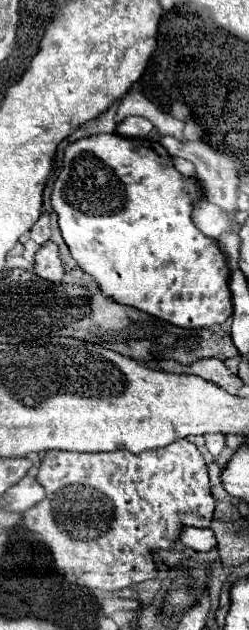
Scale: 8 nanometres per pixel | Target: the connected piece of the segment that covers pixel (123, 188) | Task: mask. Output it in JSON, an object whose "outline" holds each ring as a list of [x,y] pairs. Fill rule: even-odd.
{"outline":[[[99,133],[99,135],[91,135],[91,137],[83,137],[79,141],[73,141],[65,147],[65,157],[63,157],[63,167],[61,173],[55,179],[55,187],[51,193],[51,205],[59,215],[59,229],[61,235],[71,251],[71,257],[79,263],[79,267],[89,273],[99,289],[115,299],[117,303],[135,307],[143,313],[149,313],[157,319],[163,319],[171,325],[177,327],[185,327],[185,329],[203,329],[203,327],[213,327],[217,323],[225,323],[227,317],[233,313],[233,305],[231,305],[231,293],[229,293],[229,265],[227,259],[223,257],[223,253],[217,247],[215,239],[205,237],[199,229],[195,229],[195,223],[191,221],[191,205],[201,197],[199,191],[199,183],[195,179],[183,177],[175,167],[171,157],[167,155],[167,151],[151,139],[129,139],[129,137],[121,137],[117,133]]]}

